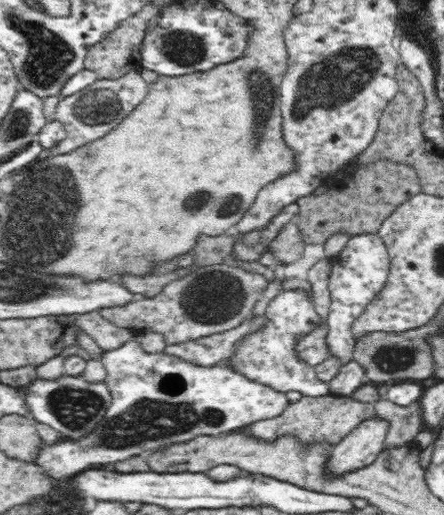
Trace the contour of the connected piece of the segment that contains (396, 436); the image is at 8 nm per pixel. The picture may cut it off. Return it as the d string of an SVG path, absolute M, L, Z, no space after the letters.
M380 398L374 403L377 414L383 414L383 418L387 418L391 424L382 451L413 444L415 436L425 428L420 403L413 403L403 408L395 406L391 408L391 412L385 412L385 404L391 402L381 402Z

